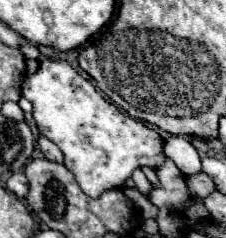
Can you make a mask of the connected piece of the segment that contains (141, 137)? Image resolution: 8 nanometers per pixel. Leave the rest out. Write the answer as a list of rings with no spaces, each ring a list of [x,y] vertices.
[[[41,58],[39,72],[27,76],[23,82],[23,96],[33,104],[33,118],[37,122],[39,132],[59,146],[59,150],[65,154],[65,166],[73,172],[81,190],[91,198],[101,196],[105,190],[121,188],[135,168],[139,166],[157,168],[165,160],[163,142],[155,130],[147,128],[143,122],[127,116],[117,106],[107,102],[89,80],[79,76],[63,60]]]

